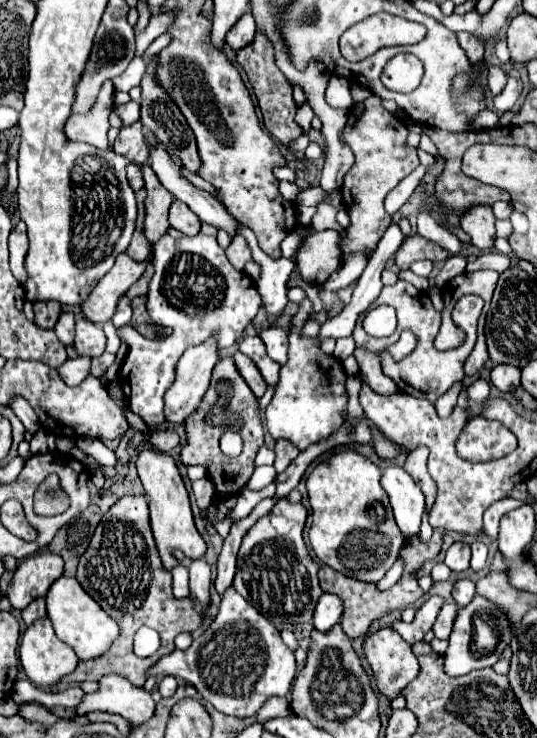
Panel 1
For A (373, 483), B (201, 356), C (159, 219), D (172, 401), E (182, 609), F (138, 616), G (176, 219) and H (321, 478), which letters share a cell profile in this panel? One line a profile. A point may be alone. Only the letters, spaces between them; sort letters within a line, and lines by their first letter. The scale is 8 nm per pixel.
A H
B D
C
E F
G

